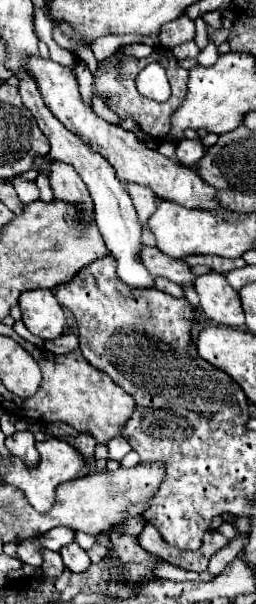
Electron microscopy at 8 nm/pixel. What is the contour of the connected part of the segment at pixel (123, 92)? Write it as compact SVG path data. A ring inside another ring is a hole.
M162 46L154 50L154 54L150 54L148 58L132 58L132 56L110 56L102 62L98 62L98 70L94 72L94 92L96 96L102 96L104 102L108 104L108 108L112 112L116 112L120 118L132 118L134 122L140 124L140 128L152 136L152 138L164 138L170 132L172 126L172 114L178 110L178 106L184 102L186 96L186 84L188 84L188 70L180 68L174 54L170 50L164 50ZM150 62L158 62L164 64L170 86L172 86L172 96L166 102L154 102L150 98L144 98L138 90L136 90L136 74Z

